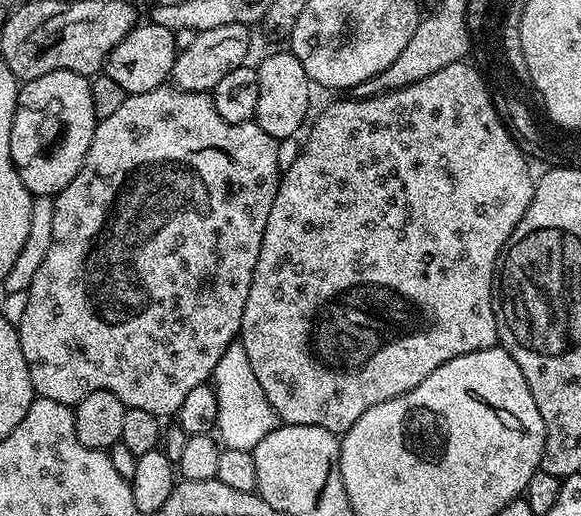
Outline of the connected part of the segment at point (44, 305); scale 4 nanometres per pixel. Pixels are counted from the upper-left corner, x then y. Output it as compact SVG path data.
M168 83L154 91L127 94L118 111L97 121L90 151L86 151L86 159L78 175L74 175L74 179L70 179L66 188L53 200L54 235L50 239L50 251L46 251L46 259L42 259L38 275L34 275L34 283L30 283L27 289L26 311L18 326L22 355L26 355L26 367L30 371L32 392L36 397L54 399L74 407L83 397L90 395L90 391L110 391L118 395L129 409L150 411L150 415L161 419L167 419L171 413L172 416L179 414L186 395L213 376L223 352L240 336L246 295L250 295L266 219L270 219L270 207L282 176L280 149L276 145L279 145L277 138L266 135L255 120L226 123L226 119L218 115L218 107L214 107L209 94L177 89Z

